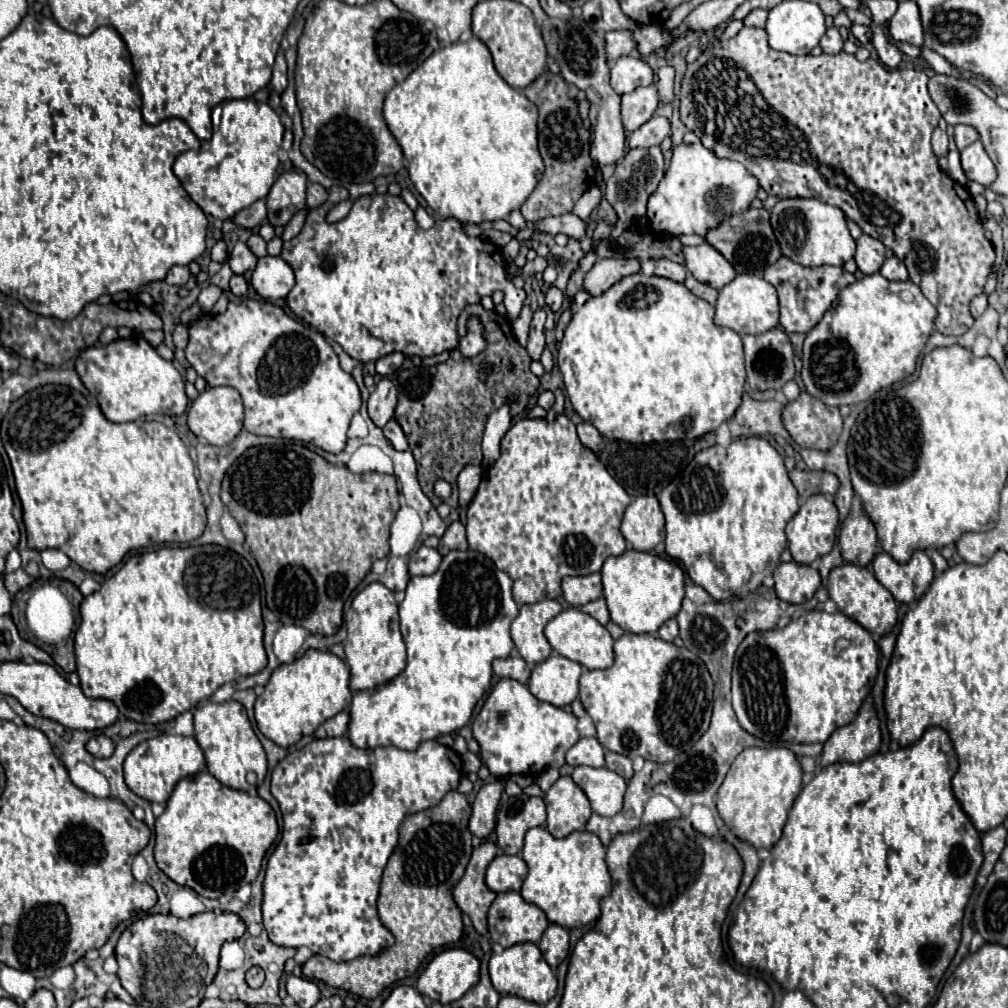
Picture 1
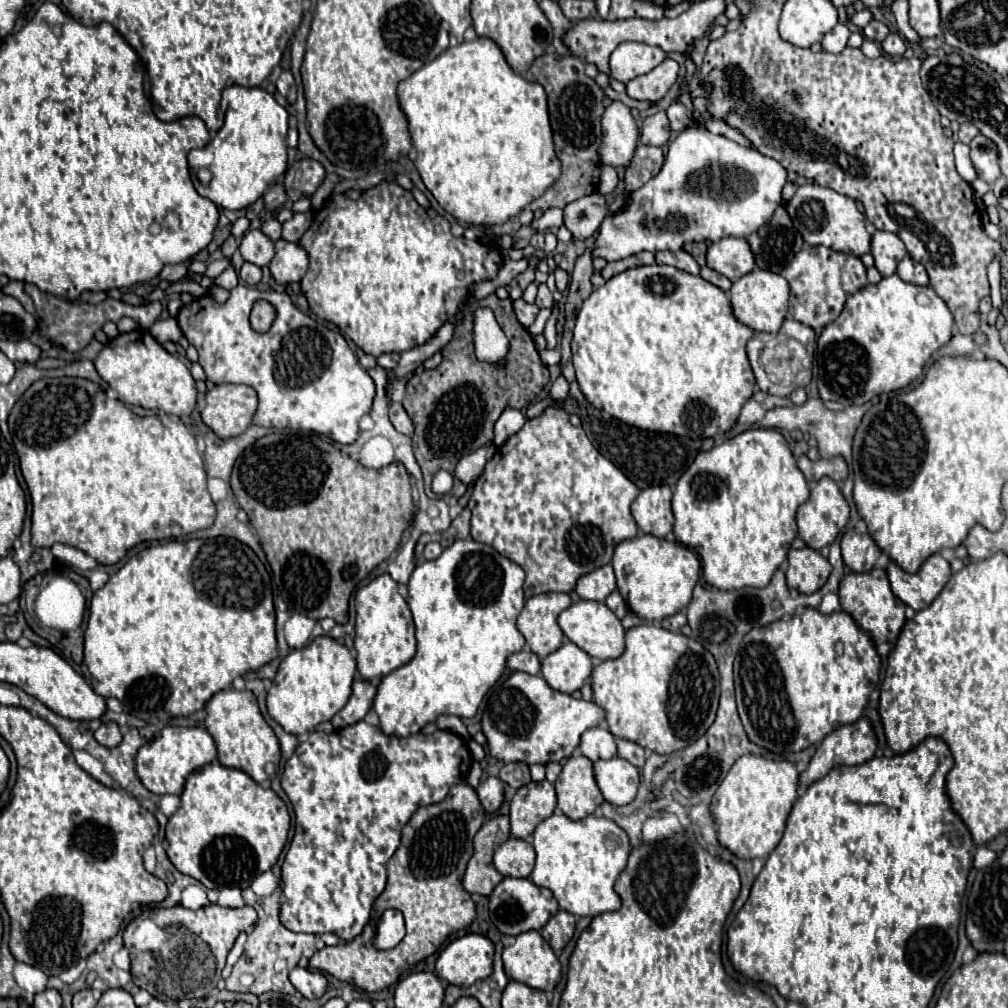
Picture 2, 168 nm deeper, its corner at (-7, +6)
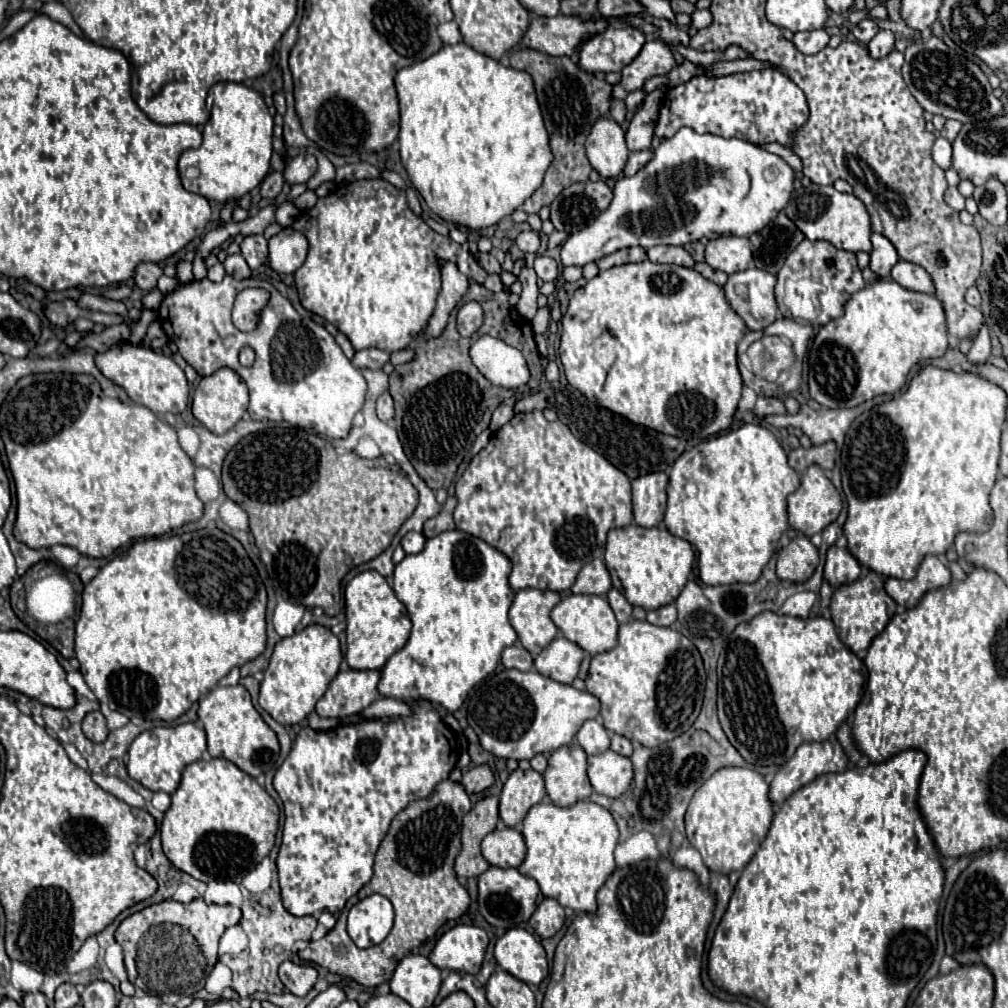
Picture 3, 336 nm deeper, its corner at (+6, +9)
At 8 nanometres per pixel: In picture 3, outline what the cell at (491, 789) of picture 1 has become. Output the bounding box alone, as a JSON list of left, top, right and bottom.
[462,765,494,793]

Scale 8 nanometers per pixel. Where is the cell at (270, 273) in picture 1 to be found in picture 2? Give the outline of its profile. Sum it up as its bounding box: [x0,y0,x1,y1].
[269,240,309,284]

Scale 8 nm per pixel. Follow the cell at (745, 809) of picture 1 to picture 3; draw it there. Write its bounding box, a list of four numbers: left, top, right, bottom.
[686,767,774,871]

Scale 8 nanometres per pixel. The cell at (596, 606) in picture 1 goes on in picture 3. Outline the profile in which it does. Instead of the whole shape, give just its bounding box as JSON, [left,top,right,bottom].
[606,589,632,623]

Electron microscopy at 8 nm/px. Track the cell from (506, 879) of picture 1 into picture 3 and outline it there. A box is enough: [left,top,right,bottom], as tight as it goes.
[482,825,526,867]

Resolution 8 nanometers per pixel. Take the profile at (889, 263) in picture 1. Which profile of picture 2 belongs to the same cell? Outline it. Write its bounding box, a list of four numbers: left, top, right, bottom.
[897,256,929,286]

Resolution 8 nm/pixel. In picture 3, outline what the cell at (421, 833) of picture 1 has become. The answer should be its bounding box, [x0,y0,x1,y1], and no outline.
[298,779,472,987]

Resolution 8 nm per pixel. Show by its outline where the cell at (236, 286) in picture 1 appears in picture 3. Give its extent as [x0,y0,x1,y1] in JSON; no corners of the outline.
[224,255,250,279]

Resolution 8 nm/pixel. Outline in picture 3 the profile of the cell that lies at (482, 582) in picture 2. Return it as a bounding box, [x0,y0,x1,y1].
[378,529,516,713]

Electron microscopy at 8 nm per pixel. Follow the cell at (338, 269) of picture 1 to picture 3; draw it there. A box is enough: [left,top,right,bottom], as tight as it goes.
[292,179,486,353]

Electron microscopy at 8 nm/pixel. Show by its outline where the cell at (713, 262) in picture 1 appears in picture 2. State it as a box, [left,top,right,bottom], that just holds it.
[707,238,755,282]

